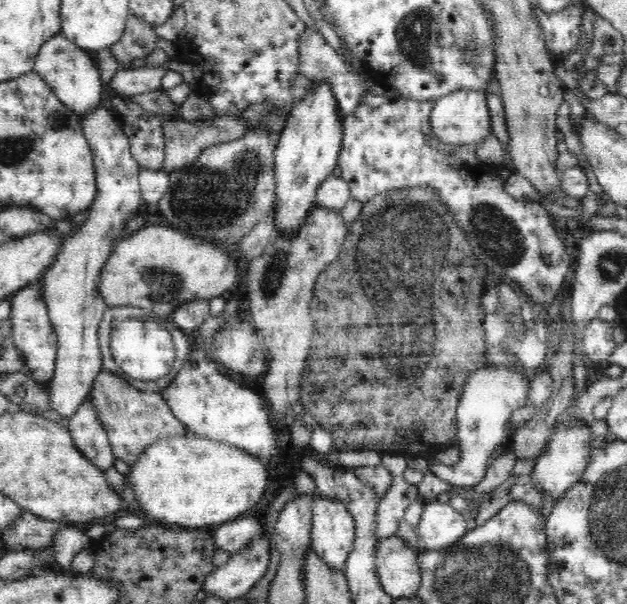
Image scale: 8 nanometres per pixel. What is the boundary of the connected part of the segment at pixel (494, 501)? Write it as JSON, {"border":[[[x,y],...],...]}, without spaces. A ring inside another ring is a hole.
{"border":[[[535,458],[518,460],[508,479],[492,490],[491,500],[484,501],[476,511],[463,515],[468,530],[483,525],[488,519],[497,515],[509,502],[522,502],[536,510],[542,507],[544,496],[538,492],[530,477],[534,462]]]}

